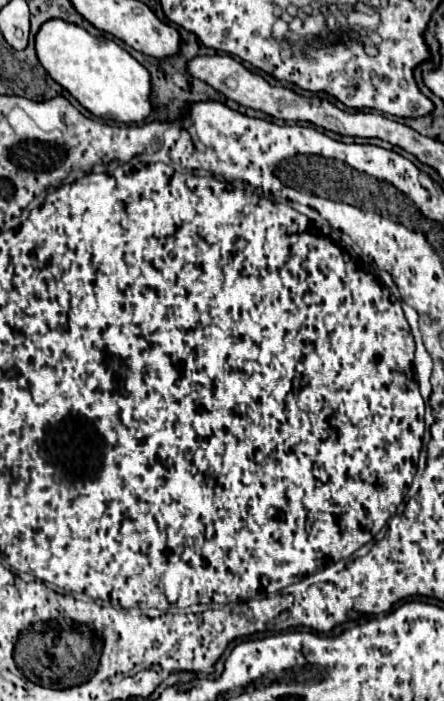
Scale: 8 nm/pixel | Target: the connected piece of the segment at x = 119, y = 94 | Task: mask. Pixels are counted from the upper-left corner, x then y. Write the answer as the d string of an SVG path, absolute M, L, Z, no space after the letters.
M51 18L35 34L35 54L47 74L93 116L115 122L141 122L149 116L149 72L113 40L91 36L77 24Z

